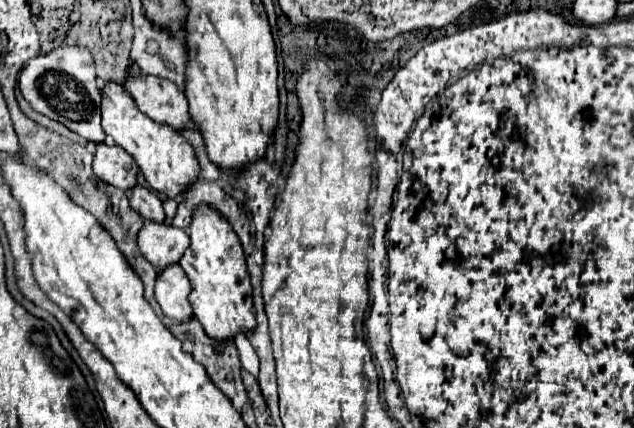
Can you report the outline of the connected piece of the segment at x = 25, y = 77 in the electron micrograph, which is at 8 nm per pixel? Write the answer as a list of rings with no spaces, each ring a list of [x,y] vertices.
[[[64,46],[26,62],[18,80],[24,100],[40,114],[64,124],[82,138],[100,144],[106,134],[100,126],[100,92],[96,88],[94,58],[84,46]]]

